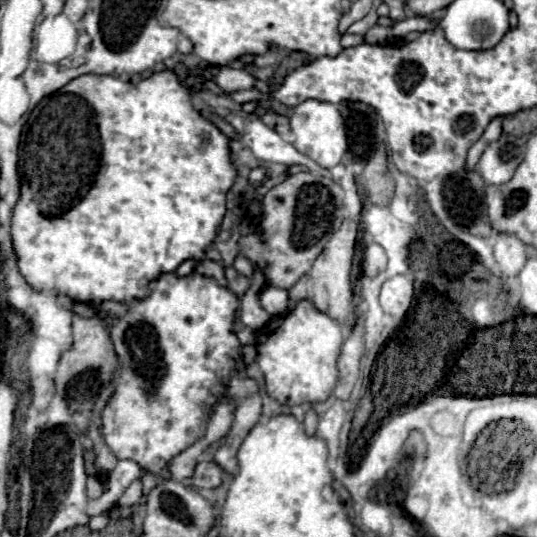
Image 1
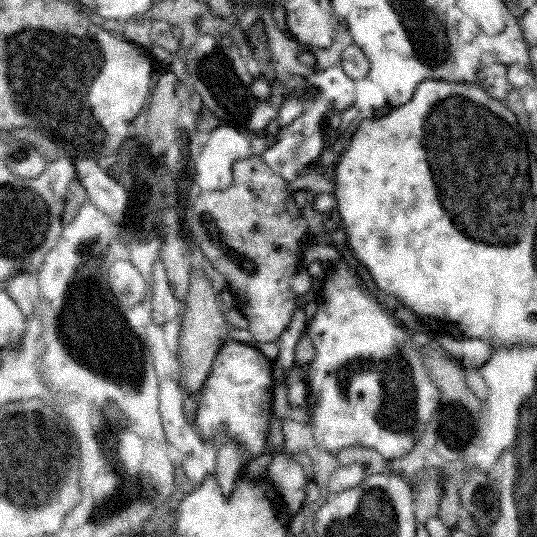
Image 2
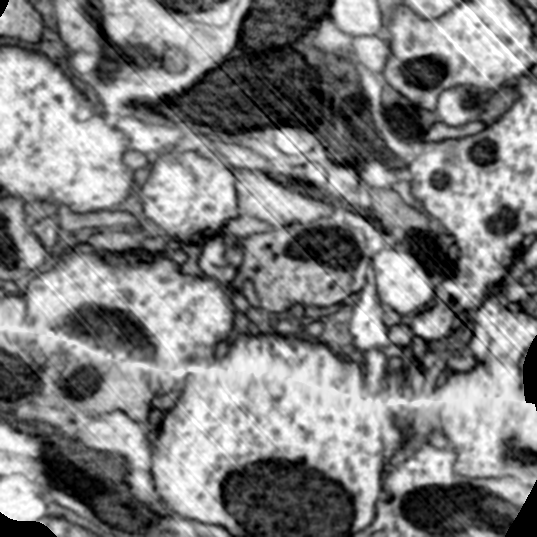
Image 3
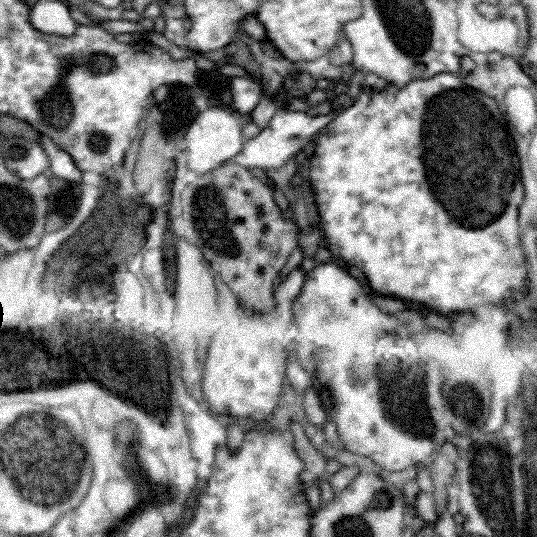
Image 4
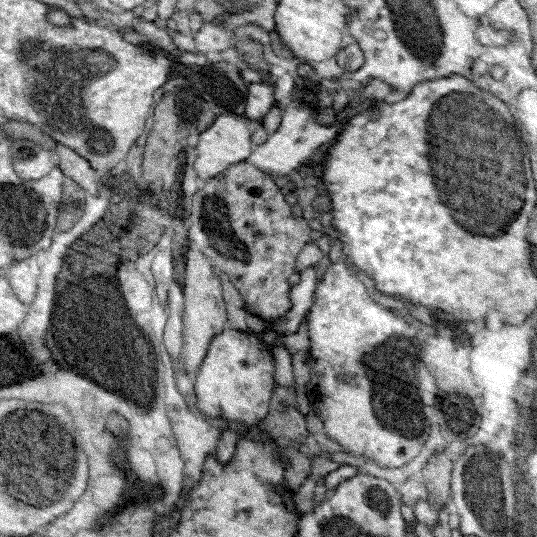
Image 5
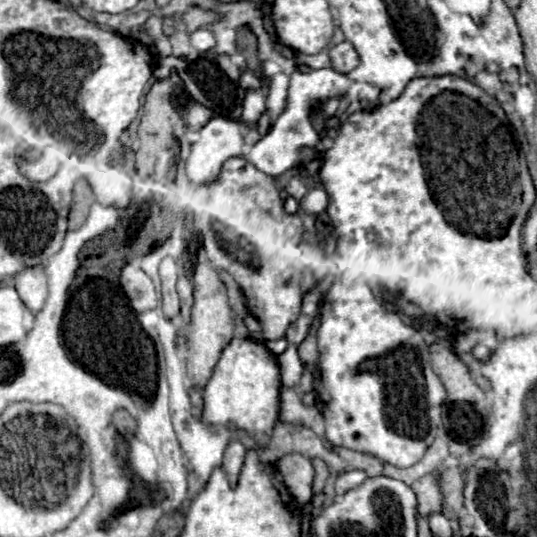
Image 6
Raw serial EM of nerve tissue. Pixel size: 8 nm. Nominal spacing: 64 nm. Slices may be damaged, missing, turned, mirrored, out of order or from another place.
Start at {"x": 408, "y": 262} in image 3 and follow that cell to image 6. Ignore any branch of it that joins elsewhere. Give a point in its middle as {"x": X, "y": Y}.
{"x": 220, "y": 139}

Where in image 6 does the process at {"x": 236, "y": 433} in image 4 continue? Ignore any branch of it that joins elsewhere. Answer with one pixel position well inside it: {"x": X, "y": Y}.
{"x": 235, "y": 455}

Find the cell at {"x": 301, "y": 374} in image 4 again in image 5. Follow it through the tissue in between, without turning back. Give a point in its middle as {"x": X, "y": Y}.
{"x": 284, "y": 376}

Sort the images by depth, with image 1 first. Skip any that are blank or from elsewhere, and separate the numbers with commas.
1, 3, 4, 5, 6, 2

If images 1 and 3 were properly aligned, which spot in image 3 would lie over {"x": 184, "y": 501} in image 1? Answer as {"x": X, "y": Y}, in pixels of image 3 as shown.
{"x": 14, "y": 241}

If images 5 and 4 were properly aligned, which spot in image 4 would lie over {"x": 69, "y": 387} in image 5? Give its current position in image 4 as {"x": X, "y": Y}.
{"x": 77, "y": 388}

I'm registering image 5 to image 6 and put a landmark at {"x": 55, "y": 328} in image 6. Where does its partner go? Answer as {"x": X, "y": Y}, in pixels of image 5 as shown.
{"x": 47, "y": 325}

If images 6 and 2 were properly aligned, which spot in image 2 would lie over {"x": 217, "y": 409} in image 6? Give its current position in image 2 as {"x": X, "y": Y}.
{"x": 209, "y": 406}

